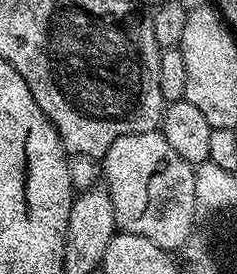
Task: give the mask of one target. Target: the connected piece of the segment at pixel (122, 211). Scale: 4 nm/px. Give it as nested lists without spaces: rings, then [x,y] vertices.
[[[161,130],[116,137],[100,162],[101,178],[112,197],[115,228],[148,237],[171,253],[182,248],[195,230],[194,211],[199,210],[195,168],[168,145]]]

